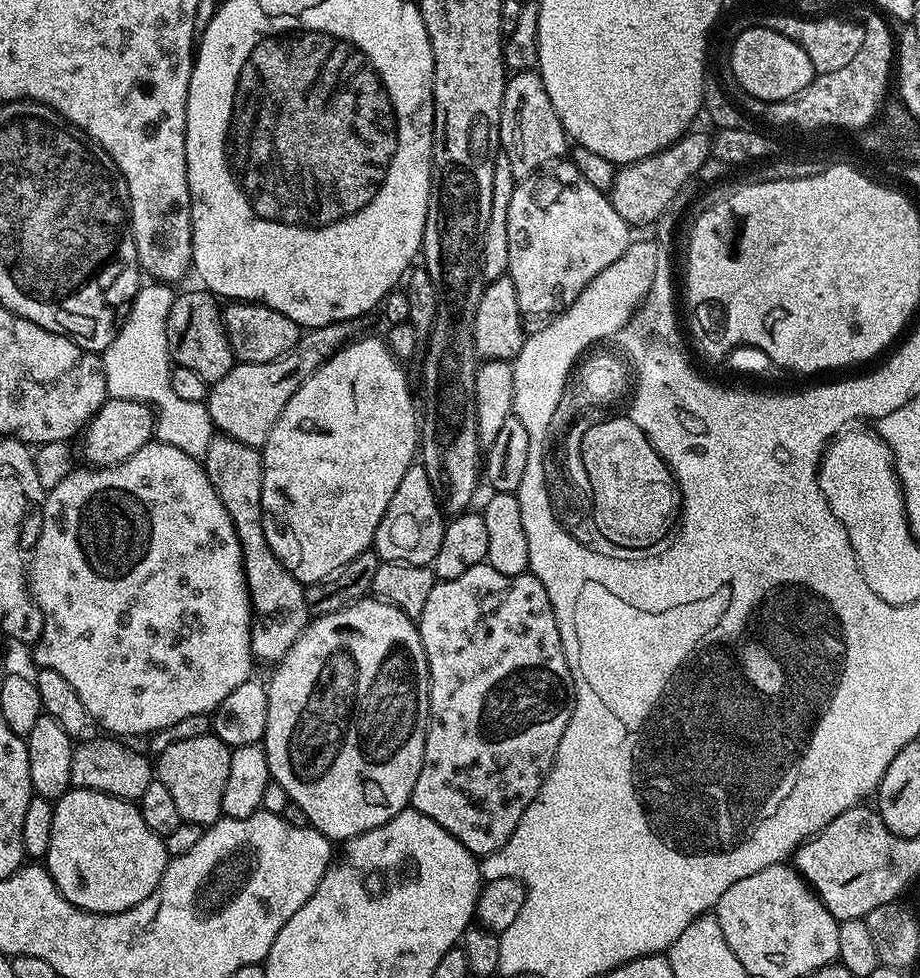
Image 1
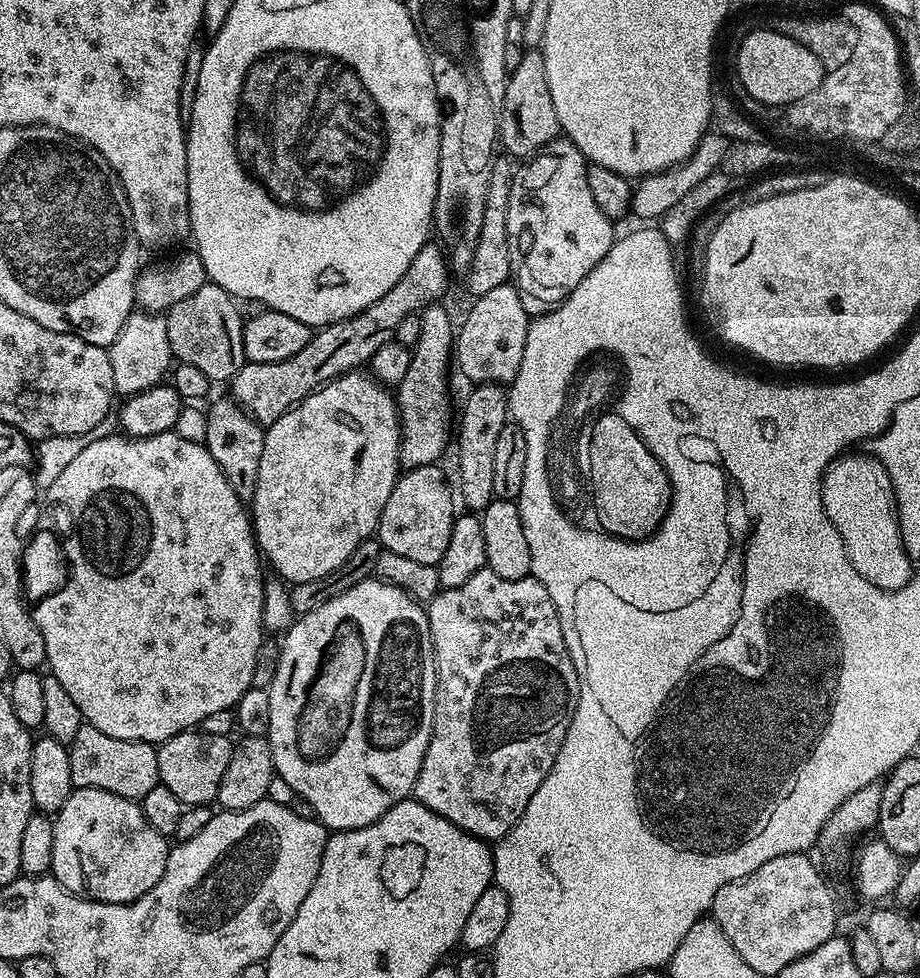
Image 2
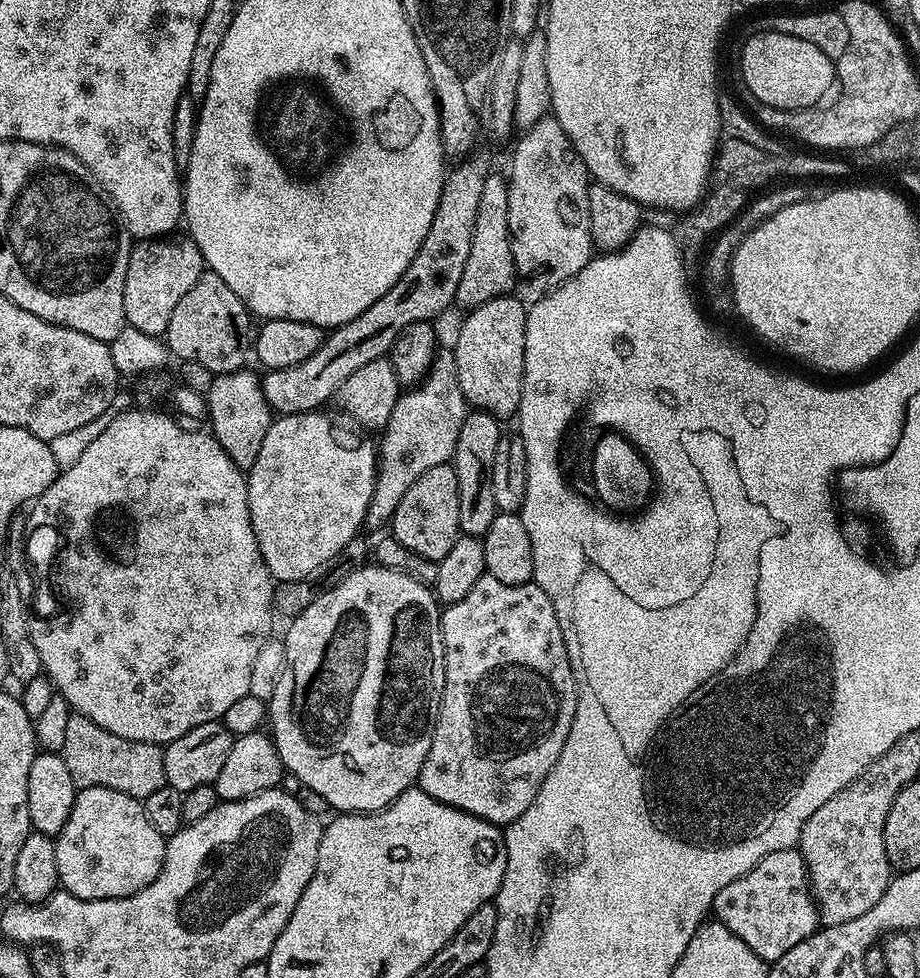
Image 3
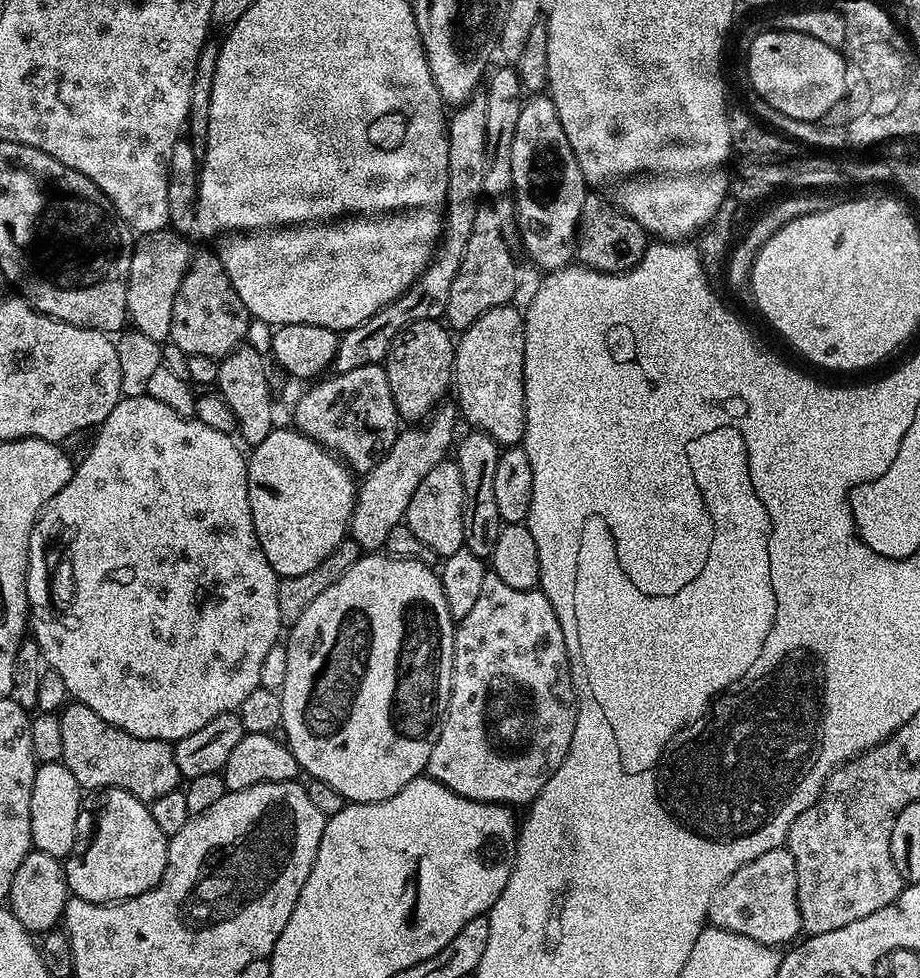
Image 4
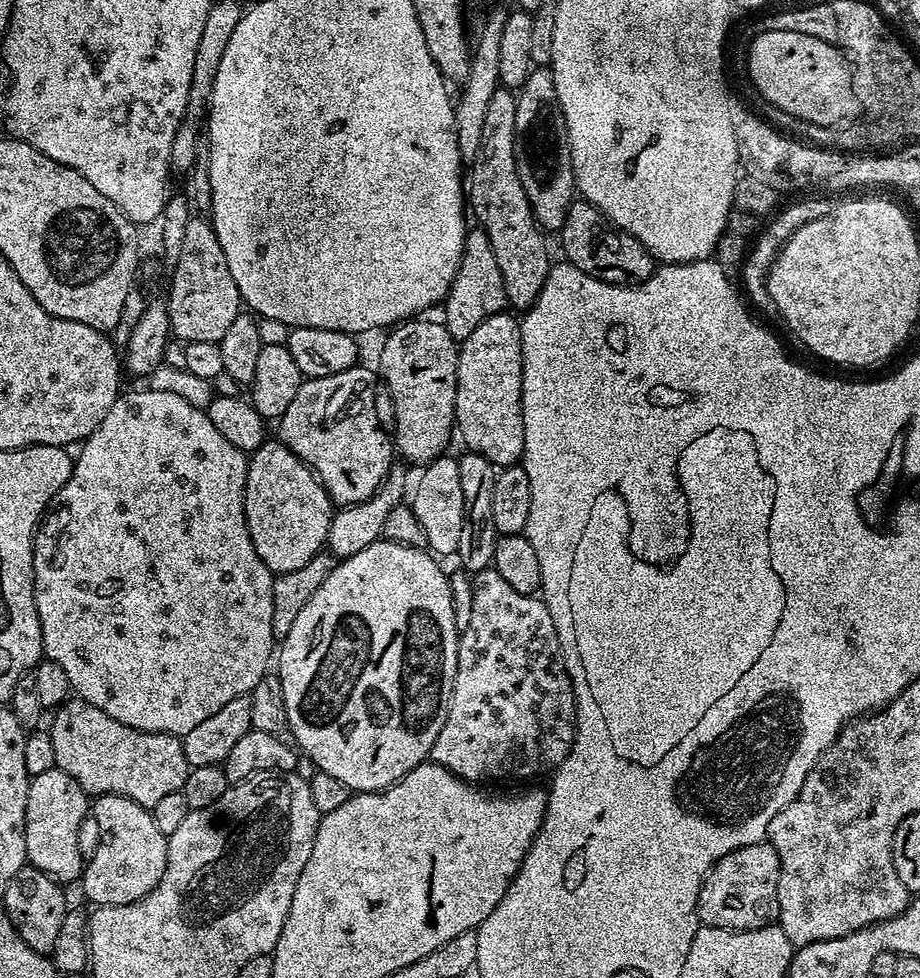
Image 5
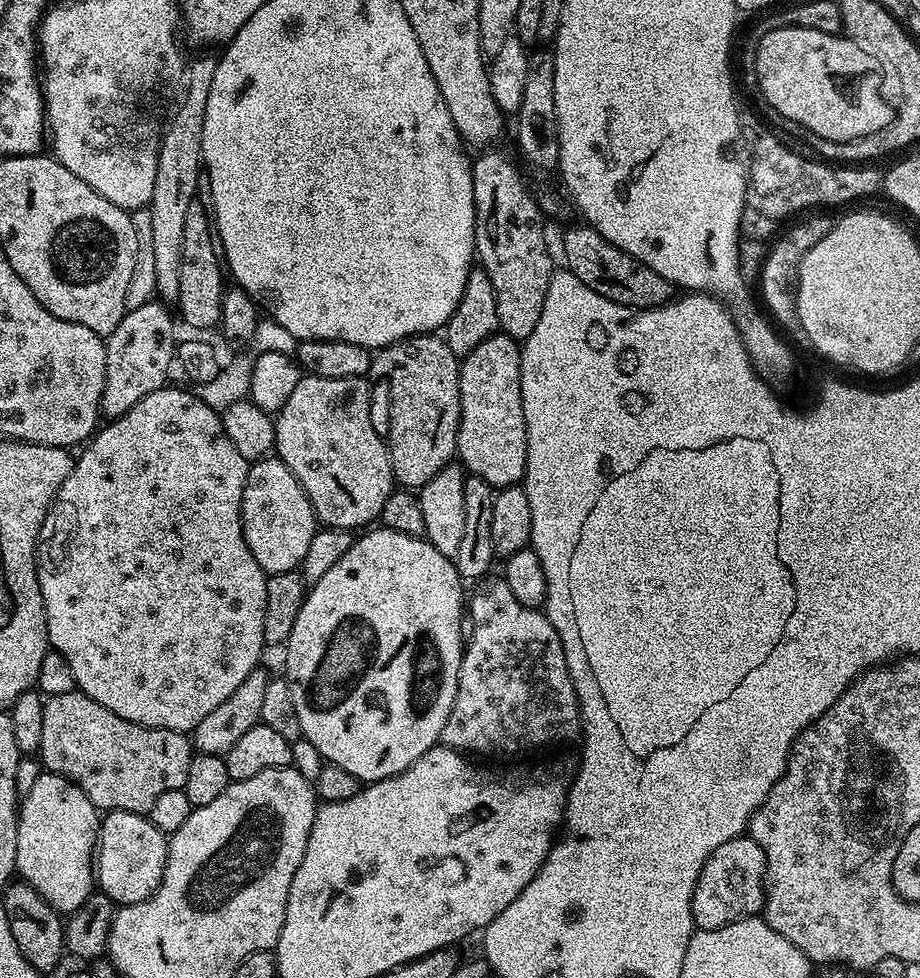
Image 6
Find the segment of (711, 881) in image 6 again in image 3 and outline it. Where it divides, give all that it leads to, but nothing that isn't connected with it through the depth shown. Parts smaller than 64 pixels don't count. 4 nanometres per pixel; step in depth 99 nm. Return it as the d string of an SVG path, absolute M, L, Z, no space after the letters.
M796 848L766 854L754 870L742 874L742 878L734 878L730 886L718 890L712 912L719 924L742 938L742 942L746 942L746 946L766 962L782 958L786 950L816 933L821 923L808 882L808 867Z

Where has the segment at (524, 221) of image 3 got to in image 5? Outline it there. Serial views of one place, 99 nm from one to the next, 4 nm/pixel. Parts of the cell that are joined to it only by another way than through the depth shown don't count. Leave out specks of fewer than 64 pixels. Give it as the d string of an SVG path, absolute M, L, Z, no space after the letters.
M533 67L524 85L515 93L515 97L516 141L514 142L514 154L518 166L518 178L522 178L522 190L526 190L526 198L530 202L532 213L536 216L537 224L544 230L549 230L548 228L558 230L562 226L564 215L568 213L568 207L572 205L573 199L577 195L577 190L568 135L562 118L562 106L558 102L558 90L554 90L551 67Z

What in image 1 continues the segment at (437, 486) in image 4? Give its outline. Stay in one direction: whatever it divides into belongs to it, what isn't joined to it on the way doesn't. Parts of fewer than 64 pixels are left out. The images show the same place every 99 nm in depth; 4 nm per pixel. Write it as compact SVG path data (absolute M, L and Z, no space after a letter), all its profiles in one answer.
M413 462L402 482L398 482L398 490L394 490L394 498L390 498L386 514L382 514L382 522L378 522L372 548L381 561L431 565L442 544L445 525L445 513L423 463Z

